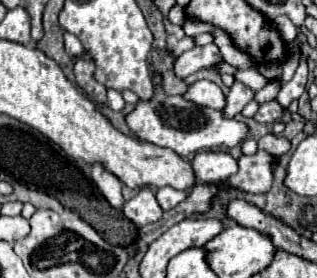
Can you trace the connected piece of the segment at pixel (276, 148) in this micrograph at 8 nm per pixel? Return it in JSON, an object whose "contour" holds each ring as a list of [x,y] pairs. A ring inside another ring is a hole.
{"contour":[[[268,133],[258,141],[258,149],[264,149],[264,151],[280,157],[290,149],[290,141],[282,139],[282,137],[272,137],[272,133]]]}

